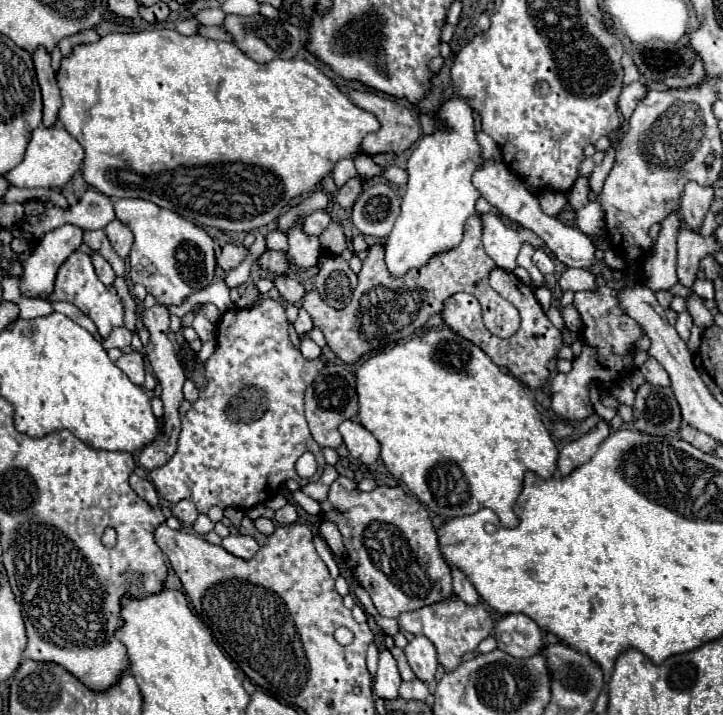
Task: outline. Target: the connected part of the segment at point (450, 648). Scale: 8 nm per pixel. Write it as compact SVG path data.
M450 595L446 601L440 601L440 603L434 603L434 605L426 605L426 607L414 609L414 611L406 611L396 621L398 621L402 631L428 637L438 651L440 665L448 673L454 671L462 663L464 653L476 651L478 643L482 639L486 639L492 633L492 627L494 627L492 619L490 619L490 615L488 615L488 611L484 609L482 603L468 605L458 595Z

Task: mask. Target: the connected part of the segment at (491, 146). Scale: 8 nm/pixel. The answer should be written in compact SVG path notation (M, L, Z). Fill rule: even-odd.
M478 131L478 133L476 133L476 141L480 143L480 149L482 149L482 157L484 157L484 159L502 161L502 153L500 153L498 145L492 141L492 137L488 137L484 131Z

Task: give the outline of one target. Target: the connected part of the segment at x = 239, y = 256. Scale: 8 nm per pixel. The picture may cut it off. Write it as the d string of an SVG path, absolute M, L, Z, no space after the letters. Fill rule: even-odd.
M226 243L226 245L222 247L220 255L218 255L218 265L228 273L228 271L236 269L236 267L244 261L246 253L248 253L246 247L242 247L242 245L234 245L234 243Z

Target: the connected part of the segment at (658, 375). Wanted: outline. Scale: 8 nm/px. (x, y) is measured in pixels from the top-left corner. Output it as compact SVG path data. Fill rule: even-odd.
M650 357L650 359L640 367L640 371L642 371L644 379L646 379L648 383L652 383L652 385L660 385L660 387L668 387L668 385L670 385L668 373L662 369L662 365L660 365L654 357Z

